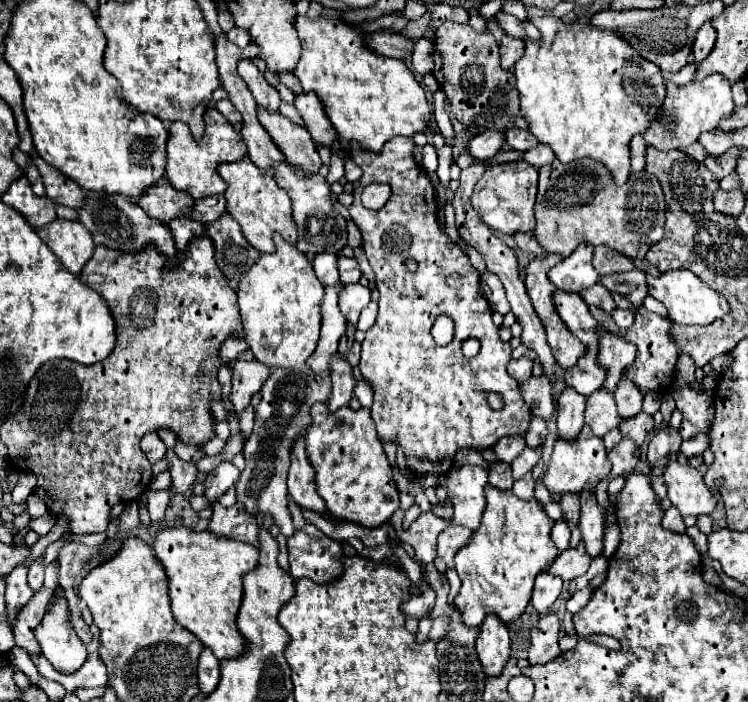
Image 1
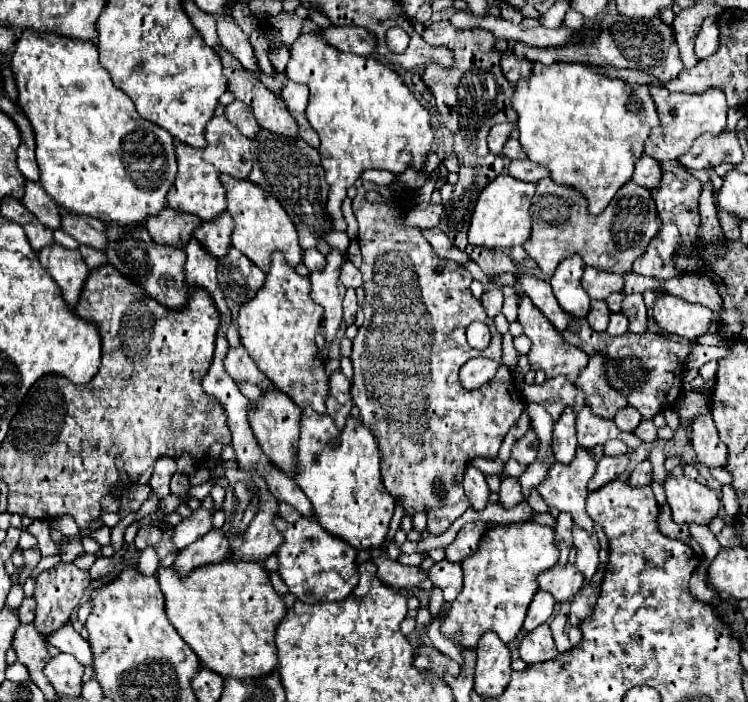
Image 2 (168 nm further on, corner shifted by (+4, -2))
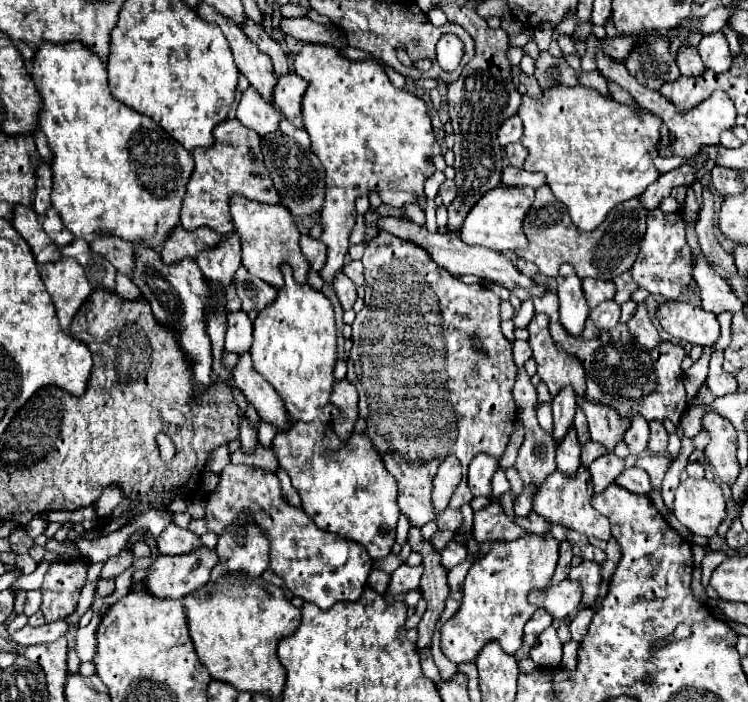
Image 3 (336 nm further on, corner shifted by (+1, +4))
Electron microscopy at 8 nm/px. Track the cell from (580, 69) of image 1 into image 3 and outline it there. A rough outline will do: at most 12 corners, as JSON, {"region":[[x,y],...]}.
{"region":[[577,84],[523,96],[523,170],[581,232],[659,178],[661,120]]}

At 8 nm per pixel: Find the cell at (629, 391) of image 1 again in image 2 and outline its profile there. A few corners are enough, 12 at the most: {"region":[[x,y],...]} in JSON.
{"region":[[626,406],[614,418],[616,426],[634,432],[642,416],[634,406]]}

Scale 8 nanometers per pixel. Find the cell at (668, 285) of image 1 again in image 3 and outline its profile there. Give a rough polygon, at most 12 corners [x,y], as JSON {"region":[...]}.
{"region":[[687,302],[657,308],[661,328],[675,340],[715,344],[713,312]]}

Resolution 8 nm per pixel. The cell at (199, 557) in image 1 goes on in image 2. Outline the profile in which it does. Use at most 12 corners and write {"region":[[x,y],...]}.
{"region":[[260,564],[180,578],[158,568],[166,616],[202,666],[278,666],[286,614]]}

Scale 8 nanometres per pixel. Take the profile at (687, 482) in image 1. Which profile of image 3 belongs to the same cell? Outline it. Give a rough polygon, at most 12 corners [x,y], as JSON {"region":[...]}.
{"region":[[687,478],[675,518],[697,536],[717,534],[725,498],[717,482]]}

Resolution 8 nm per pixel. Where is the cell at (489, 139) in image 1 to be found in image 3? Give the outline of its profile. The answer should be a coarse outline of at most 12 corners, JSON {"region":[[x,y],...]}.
{"region":[[519,116],[507,118],[499,128],[499,144],[519,142],[523,122]]}

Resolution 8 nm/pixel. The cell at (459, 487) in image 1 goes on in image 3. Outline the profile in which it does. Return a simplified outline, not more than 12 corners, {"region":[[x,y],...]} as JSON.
{"region":[[479,454],[469,464],[473,496],[491,496],[499,460]]}

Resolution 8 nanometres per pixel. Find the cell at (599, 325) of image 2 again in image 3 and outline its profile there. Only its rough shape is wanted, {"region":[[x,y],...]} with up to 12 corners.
{"region":[[607,300],[591,312],[597,328],[611,330],[621,316],[617,302]]}

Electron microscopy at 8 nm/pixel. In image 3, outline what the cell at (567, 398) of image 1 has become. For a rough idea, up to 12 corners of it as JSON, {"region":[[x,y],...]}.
{"region":[[575,428],[557,444],[557,470],[575,476],[581,444]]}

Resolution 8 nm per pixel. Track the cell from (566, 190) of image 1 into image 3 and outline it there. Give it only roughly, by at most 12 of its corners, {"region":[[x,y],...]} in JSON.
{"region":[[549,188],[535,192],[517,256],[547,278],[571,264],[613,280],[635,262],[647,210],[619,204],[579,232]]}

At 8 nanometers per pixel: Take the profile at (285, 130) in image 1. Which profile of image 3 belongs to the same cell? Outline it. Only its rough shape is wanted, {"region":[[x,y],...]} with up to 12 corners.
{"region":[[211,10],[235,64],[271,102],[273,62],[245,32]]}

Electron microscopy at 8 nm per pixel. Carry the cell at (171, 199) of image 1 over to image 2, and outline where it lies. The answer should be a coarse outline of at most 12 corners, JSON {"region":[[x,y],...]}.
{"region":[[166,206],[148,218],[154,242],[184,248],[202,220]]}

